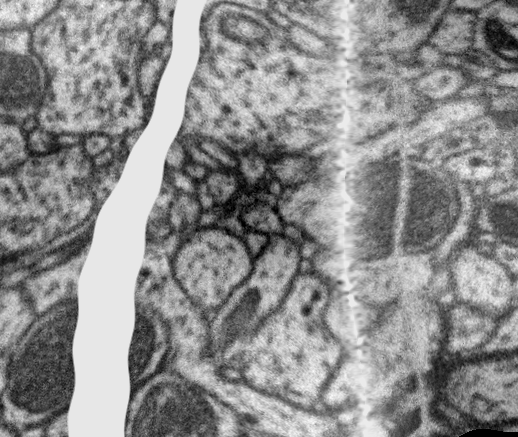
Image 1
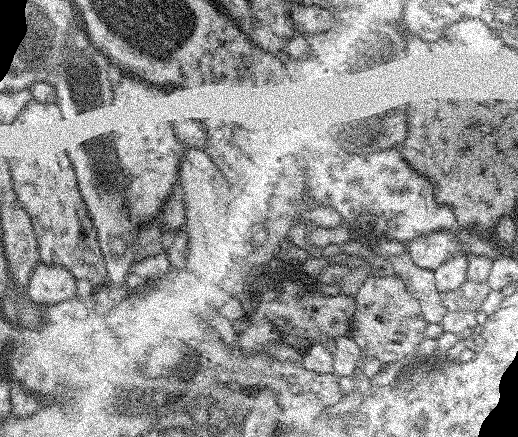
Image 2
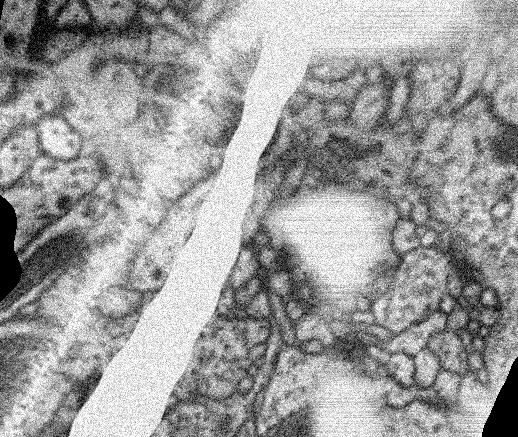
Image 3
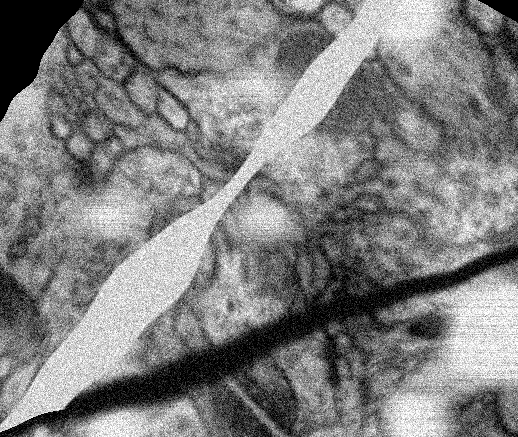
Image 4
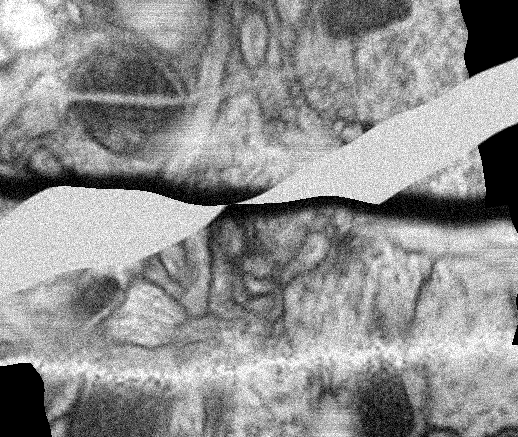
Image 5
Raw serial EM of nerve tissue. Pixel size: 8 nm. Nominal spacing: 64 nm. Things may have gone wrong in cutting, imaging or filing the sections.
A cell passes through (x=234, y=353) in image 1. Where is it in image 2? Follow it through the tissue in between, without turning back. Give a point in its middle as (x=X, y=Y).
(x=43, y=176)

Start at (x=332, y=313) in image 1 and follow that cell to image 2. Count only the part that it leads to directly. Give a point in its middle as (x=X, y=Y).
(x=49, y=282)

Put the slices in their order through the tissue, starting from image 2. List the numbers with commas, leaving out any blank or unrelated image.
2, 3, 4, 5, 1

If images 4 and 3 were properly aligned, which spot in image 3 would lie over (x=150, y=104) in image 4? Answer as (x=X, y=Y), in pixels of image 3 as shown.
(x=418, y=362)

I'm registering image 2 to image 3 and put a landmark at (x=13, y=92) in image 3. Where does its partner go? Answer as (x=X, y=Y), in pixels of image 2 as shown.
(x=3, y=300)

